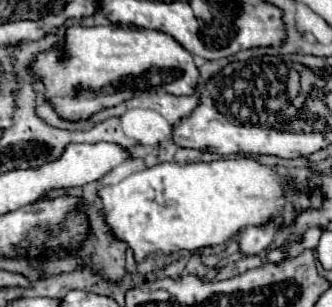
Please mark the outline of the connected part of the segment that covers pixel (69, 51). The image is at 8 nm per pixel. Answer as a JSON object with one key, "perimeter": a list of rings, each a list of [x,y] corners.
{"perimeter":[[[117,25],[67,27],[63,41],[57,47],[37,53],[29,71],[45,85],[45,101],[53,107],[57,117],[71,123],[87,121],[95,113],[117,107],[151,87],[171,95],[193,95],[199,79],[191,53],[171,35]]]}

